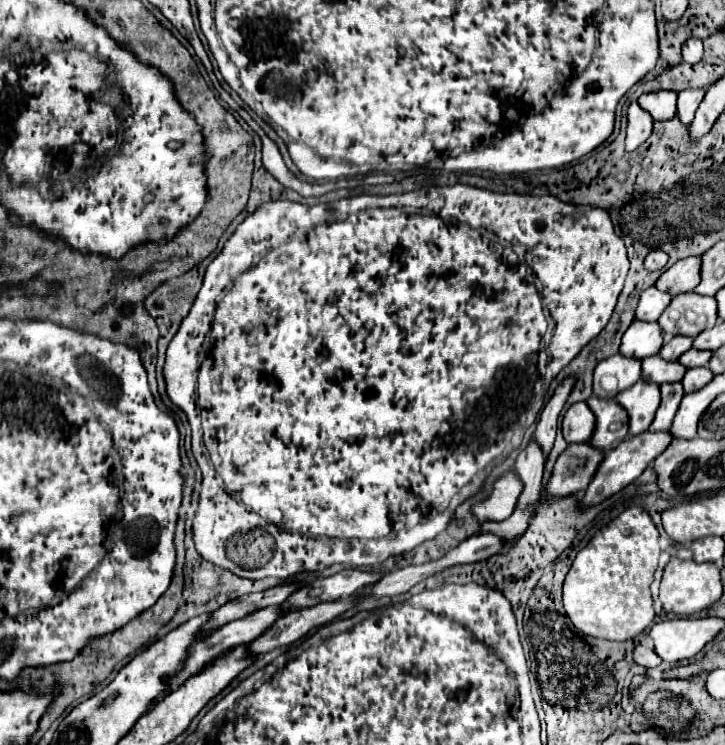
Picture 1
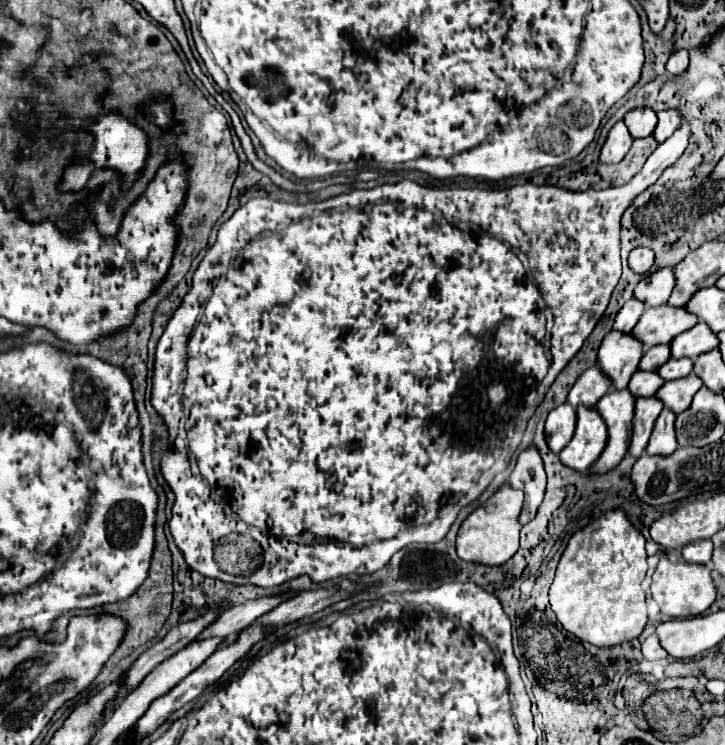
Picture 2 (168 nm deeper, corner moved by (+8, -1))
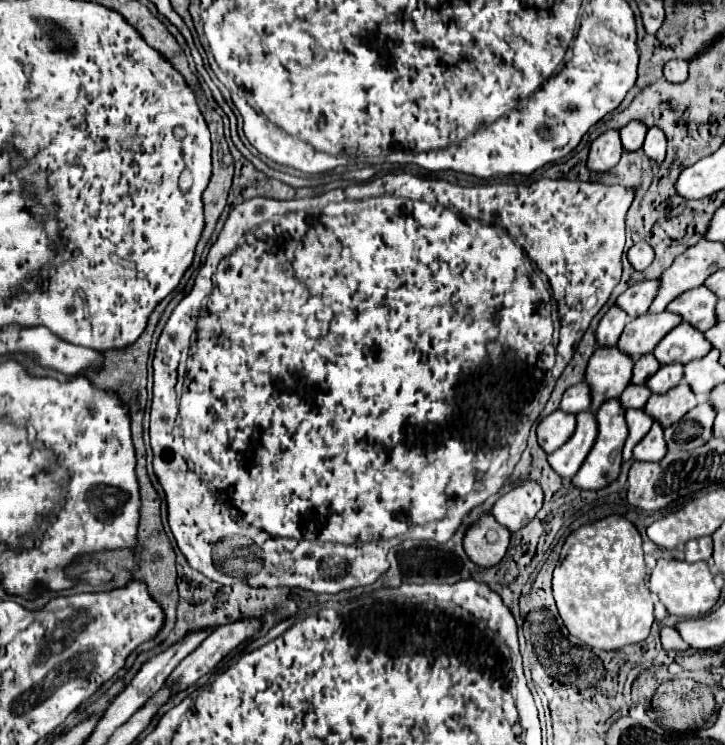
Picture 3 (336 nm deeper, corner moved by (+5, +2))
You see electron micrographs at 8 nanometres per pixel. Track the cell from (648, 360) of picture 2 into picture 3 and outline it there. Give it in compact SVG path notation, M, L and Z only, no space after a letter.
M649 352L647 356L641 356L637 362L635 362L635 372L633 372L633 378L631 382L633 384L645 384L657 370L659 370L659 360L655 360L655 356Z

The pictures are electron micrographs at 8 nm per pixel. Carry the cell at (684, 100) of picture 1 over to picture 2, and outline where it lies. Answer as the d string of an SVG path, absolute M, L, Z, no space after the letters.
M676 109L660 111L660 113L658 113L658 125L656 125L652 137L654 137L658 143L662 143L662 141L666 141L678 127L680 127L680 113L678 113Z

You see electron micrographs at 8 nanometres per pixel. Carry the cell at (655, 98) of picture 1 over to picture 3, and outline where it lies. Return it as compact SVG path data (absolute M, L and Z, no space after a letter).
M631 120L627 126L623 126L619 132L621 132L621 142L623 142L623 148L627 150L639 150L643 146L643 140L645 140L645 134L647 134L647 124L645 122L639 122L639 120Z

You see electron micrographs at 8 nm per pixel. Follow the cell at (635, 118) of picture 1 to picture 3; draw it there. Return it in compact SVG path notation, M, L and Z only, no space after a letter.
M607 130L591 144L587 168L595 172L607 172L619 162L621 154L623 154L623 144L619 138L619 130Z

